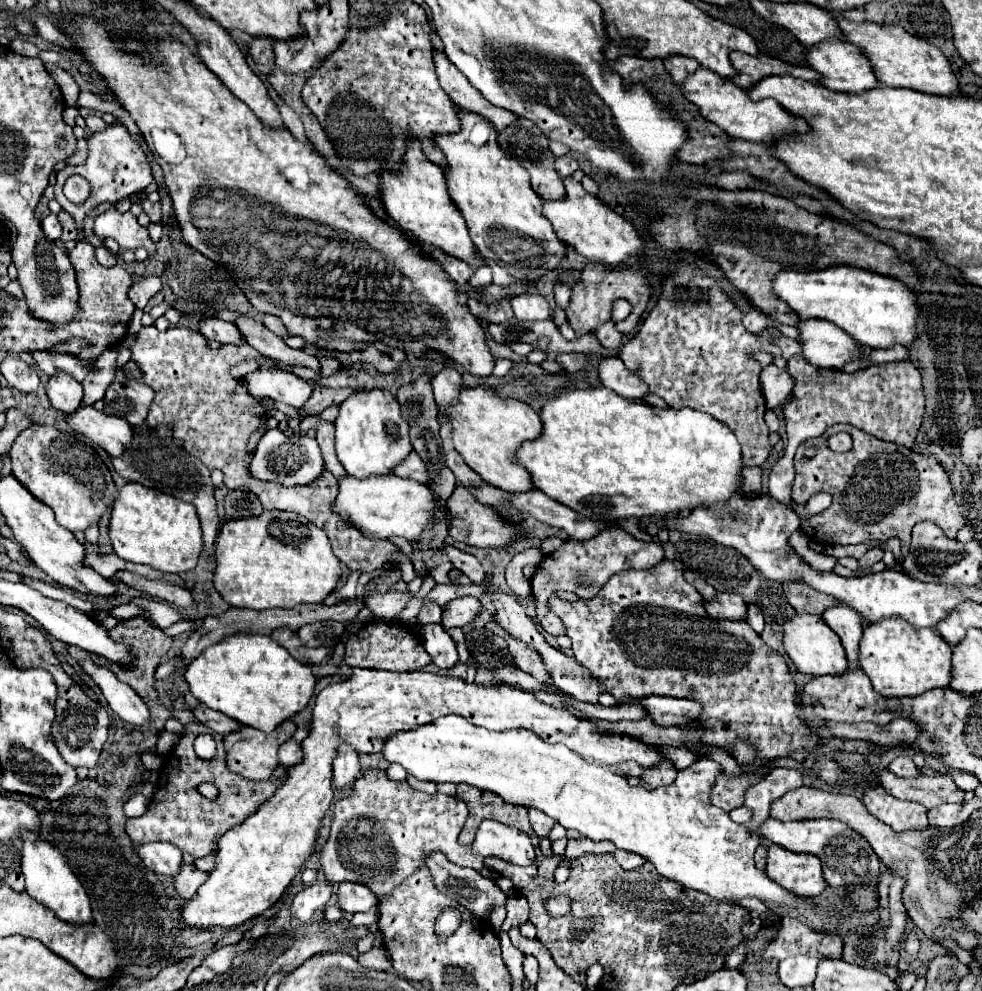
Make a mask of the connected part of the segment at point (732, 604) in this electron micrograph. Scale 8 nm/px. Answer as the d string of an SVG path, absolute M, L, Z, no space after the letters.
M717 592L711 602L705 602L705 610L713 618L727 618L727 620L743 620L747 604L739 594Z

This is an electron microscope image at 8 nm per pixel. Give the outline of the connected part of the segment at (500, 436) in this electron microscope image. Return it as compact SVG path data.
M491 386L461 388L459 400L445 408L453 428L453 446L461 454L467 466L471 466L483 480L495 484L507 492L529 492L535 486L531 484L525 468L511 462L515 448L539 436L541 420L539 414L525 402L515 398L501 398Z

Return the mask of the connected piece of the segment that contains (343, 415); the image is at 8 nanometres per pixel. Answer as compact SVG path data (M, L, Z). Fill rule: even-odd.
M359 390L339 406L335 418L335 452L347 474L359 478L391 474L391 468L395 468L395 464L399 464L411 450L409 428L401 418L399 402L389 390Z

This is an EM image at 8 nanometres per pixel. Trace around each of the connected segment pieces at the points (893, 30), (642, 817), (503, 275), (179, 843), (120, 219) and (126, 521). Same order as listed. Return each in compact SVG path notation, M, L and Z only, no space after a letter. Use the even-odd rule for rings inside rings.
M835 14L837 26L845 38L845 42L851 42L861 48L861 52L869 58L873 72L877 80L885 86L893 88L911 88L925 94L937 94L937 96L957 96L959 84L955 74L951 72L949 60L943 56L943 52L911 34L907 34L901 26L885 26L885 24L871 24L861 22L855 24L845 18L845 14Z
M443 716L435 724L399 732L387 740L383 754L385 760L401 764L419 780L469 784L495 792L509 804L539 808L563 828L575 828L595 842L609 840L617 848L641 854L661 876L717 900L735 902L749 896L767 904L811 910L819 916L817 906L779 888L765 872L759 872L753 862L753 852L761 840L759 836L751 836L751 828L755 828L759 820L767 820L769 806L777 796L803 786L803 776L797 770L775 768L767 778L751 786L745 794L745 806L753 810L753 820L741 826L709 802L709 788L715 784L721 766L707 758L679 770L675 782L669 786L629 786L617 768L591 764L563 744L547 744L533 732L523 730L491 732L473 726L461 716Z
M482 257L483 262L489 266L493 272L493 281L494 284L500 285L500 286L507 286L511 283L516 282L523 282L521 280L515 280L511 275L508 274L508 272L501 268L495 261L489 260Z
M191 722L185 726L185 734L181 736L179 744L165 756L155 796L151 798L147 812L141 818L127 818L127 834L133 842L169 842L175 844L181 852L191 854L193 858L203 858L215 852L215 842L223 832L231 826L241 824L247 814L253 812L261 802L268 800L268 790L280 786L280 778L275 782L263 780L243 780L243 776L231 772L227 768L227 754L223 750L223 736L205 728L199 722ZM197 734L211 734L217 742L217 754L211 760L201 760L193 750L193 740ZM213 780L219 788L219 796L215 800L207 800L197 792L199 782Z
M115 208L101 212L95 218L93 232L101 240L113 238L123 250L135 250L143 246L149 250L149 254L155 252L155 244L151 242L147 228L139 226L137 218L131 212L117 212Z
M135 482L125 484L115 496L109 520L109 538L119 558L171 574L193 570L203 548L201 526L193 504Z

